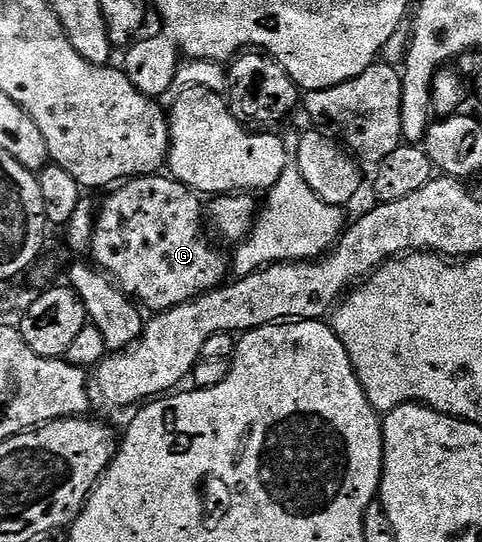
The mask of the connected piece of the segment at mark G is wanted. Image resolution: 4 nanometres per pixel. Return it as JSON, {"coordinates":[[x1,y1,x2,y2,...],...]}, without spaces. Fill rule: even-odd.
{"coordinates":[[153,175,131,178,113,188,108,195,96,214,96,230,92,236,90,250,90,256,93,257,91,260,95,268,107,273,131,300,139,303,145,310,173,309,182,303,193,301,202,293,220,288,229,280,229,254,215,249,208,242,208,237,204,234,206,209,202,204,201,194,196,190,188,189,171,175]]}

